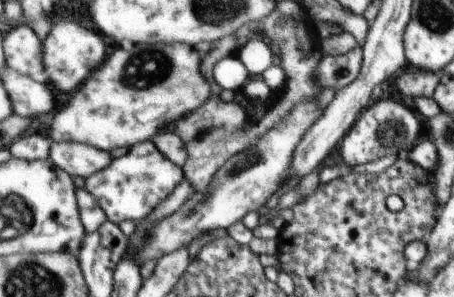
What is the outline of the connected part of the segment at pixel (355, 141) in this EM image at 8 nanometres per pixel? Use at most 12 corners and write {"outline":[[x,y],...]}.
{"outline":[[379,98],[342,138],[351,167],[400,150],[423,131],[413,108]]}

